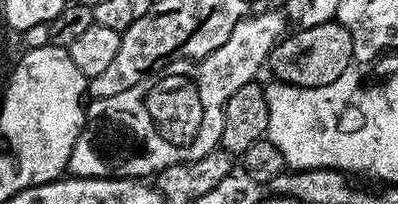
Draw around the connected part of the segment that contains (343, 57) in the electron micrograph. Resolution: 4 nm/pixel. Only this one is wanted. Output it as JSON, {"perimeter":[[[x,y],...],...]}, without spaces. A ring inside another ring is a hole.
{"perimeter":[[[335,20],[328,24],[302,26],[298,31],[287,33],[282,41],[274,47],[268,59],[268,70],[279,82],[287,82],[289,86],[304,88],[320,88],[324,84],[332,84],[332,80],[340,80],[346,70],[351,69],[354,57],[354,41],[342,23]]]}

